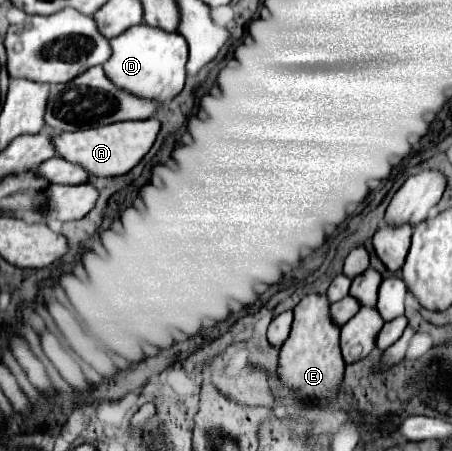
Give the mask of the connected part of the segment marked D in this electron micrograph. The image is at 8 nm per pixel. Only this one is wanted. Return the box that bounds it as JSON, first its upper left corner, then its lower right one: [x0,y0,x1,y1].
[103,23,187,103]

